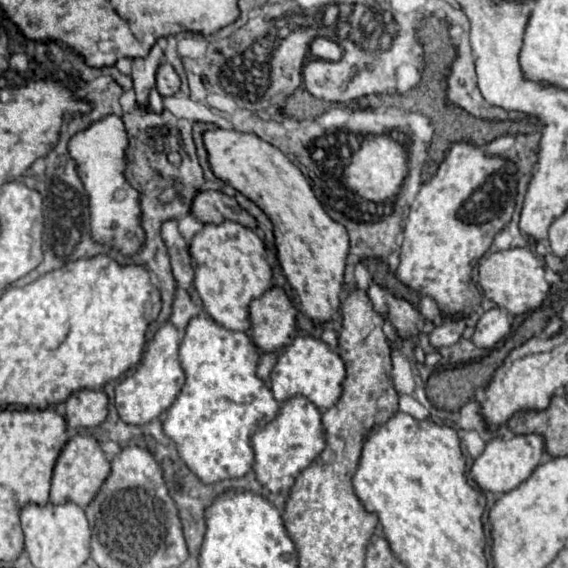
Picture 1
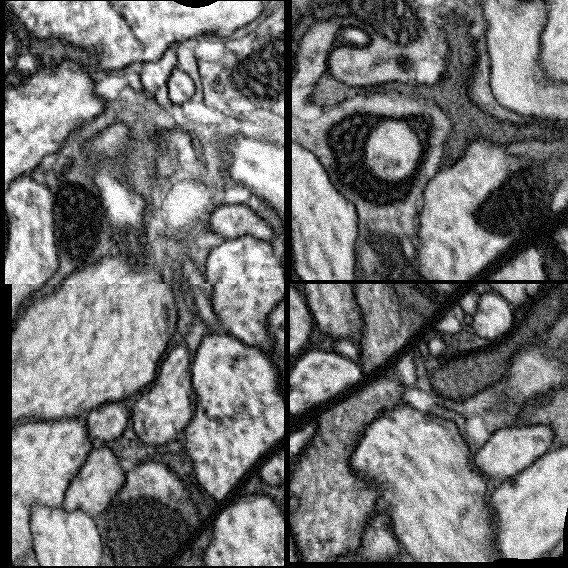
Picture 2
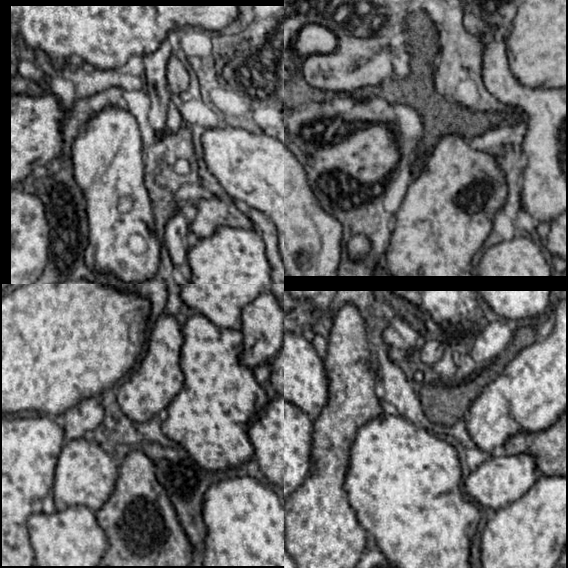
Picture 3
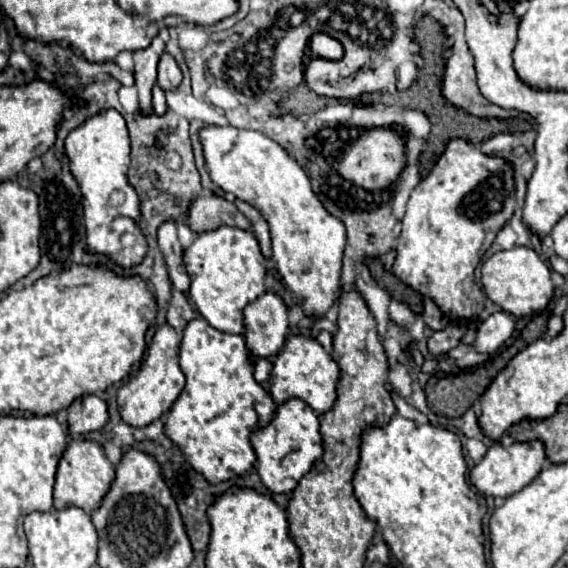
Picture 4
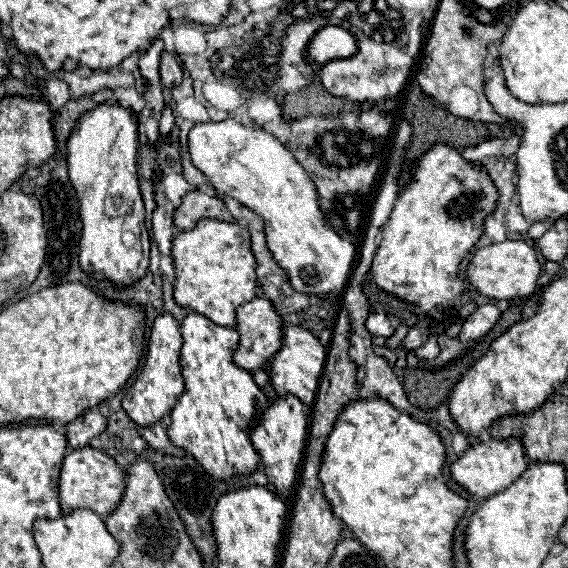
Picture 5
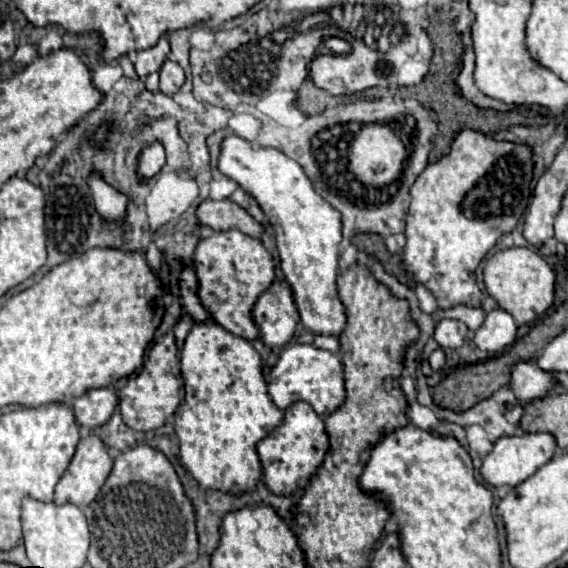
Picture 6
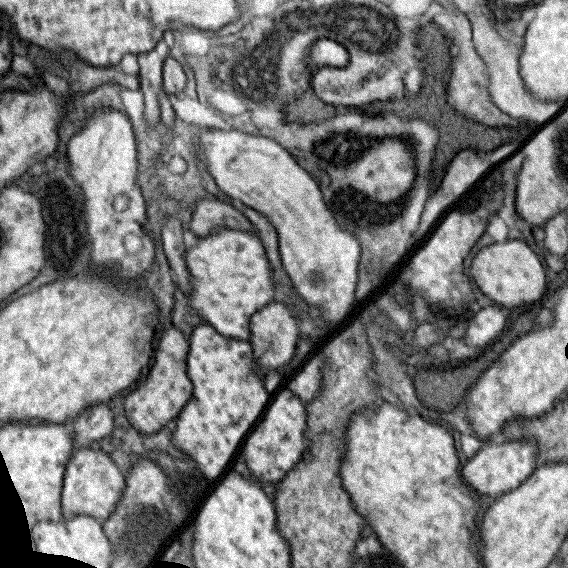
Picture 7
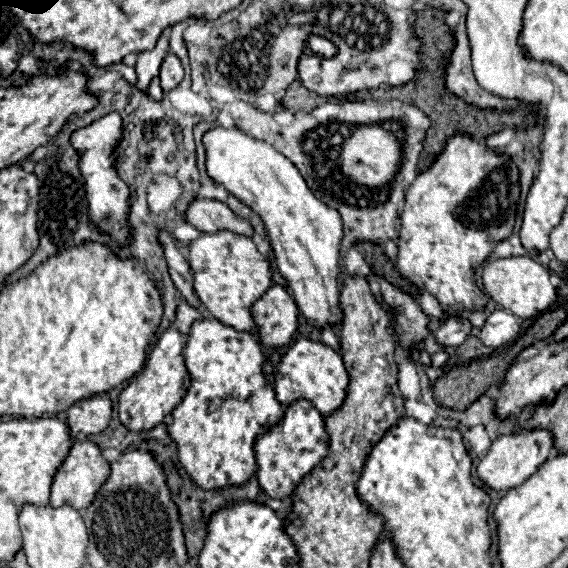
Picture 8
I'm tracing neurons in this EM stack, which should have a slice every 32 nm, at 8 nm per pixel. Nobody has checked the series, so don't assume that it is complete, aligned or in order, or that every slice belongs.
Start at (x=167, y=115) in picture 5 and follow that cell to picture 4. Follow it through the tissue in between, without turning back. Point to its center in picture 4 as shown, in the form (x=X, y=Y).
(x=158, y=95)

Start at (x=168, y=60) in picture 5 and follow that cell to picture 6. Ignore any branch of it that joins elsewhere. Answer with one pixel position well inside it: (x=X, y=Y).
(x=172, y=76)

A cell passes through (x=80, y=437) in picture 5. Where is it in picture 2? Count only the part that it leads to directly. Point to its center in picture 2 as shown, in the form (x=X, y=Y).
(x=107, y=423)

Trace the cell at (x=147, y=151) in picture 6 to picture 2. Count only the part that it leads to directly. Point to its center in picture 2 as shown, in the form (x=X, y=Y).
(x=168, y=163)

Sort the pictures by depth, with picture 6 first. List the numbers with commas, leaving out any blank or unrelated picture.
6, 2, 8, 1, 4, 7, 3, 5

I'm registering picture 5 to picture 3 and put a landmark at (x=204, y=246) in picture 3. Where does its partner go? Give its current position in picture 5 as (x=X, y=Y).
(x=190, y=238)

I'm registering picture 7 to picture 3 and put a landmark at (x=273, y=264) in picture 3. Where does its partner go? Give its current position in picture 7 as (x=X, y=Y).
(x=272, y=265)

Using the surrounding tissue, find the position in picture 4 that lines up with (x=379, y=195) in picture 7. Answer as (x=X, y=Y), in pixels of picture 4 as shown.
(x=365, y=184)

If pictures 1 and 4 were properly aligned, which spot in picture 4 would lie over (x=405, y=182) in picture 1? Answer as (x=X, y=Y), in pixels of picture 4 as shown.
(x=404, y=171)

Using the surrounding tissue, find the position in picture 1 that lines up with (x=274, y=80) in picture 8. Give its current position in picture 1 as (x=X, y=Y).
(x=278, y=88)

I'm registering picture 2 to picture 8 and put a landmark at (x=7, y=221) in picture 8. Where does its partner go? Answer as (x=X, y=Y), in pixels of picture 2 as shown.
(x=23, y=240)

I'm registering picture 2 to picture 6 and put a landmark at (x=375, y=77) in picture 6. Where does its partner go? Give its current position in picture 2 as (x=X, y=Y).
(x=395, y=71)

